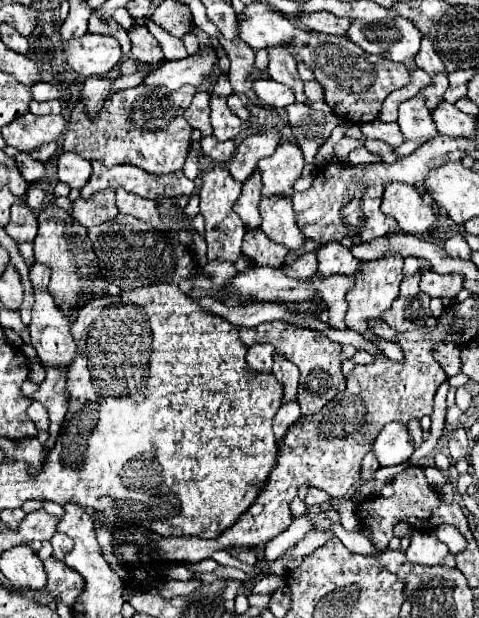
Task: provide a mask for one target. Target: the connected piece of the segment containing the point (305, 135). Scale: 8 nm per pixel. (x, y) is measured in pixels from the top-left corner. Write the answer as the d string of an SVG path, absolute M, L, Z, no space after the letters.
M292 102L286 108L286 114L292 134L304 150L304 162L314 164L318 148L326 142L326 138L330 138L332 130L342 124L342 118L338 118L336 114L324 116L320 110L312 110L300 102Z

